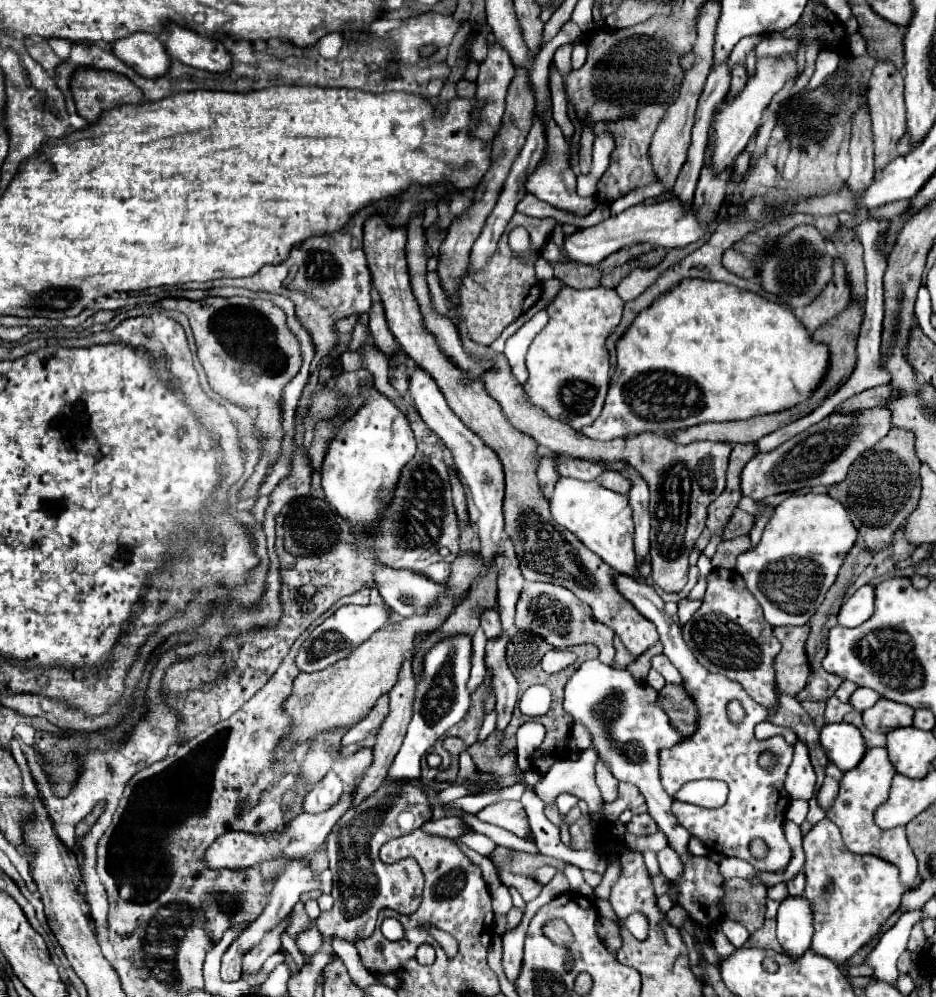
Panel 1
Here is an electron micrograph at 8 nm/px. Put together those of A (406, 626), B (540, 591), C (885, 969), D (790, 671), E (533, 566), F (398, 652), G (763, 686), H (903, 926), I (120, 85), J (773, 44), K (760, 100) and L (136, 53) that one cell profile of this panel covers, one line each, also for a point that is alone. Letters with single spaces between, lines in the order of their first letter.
A F
B
C H
D
E
G
I
J
K
L

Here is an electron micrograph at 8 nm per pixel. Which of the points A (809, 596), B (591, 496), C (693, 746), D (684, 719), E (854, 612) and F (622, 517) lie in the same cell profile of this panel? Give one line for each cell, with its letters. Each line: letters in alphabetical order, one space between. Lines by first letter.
A
B F
C
D
E

